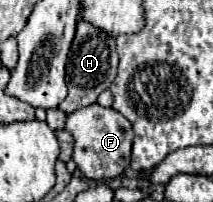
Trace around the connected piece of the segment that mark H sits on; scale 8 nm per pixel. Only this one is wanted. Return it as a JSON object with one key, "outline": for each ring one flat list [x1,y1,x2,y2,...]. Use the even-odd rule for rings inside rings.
{"outline":[[79,19,77,23,77,33,69,51,69,59,67,59,67,87,69,87,69,95,67,99,59,105,61,111,65,111,67,115,87,107,91,103,97,101,97,95,105,89,109,89,109,85,113,83,115,75,117,75,117,49,115,49,115,39,107,33,103,33,101,29,93,27,91,23]]}

